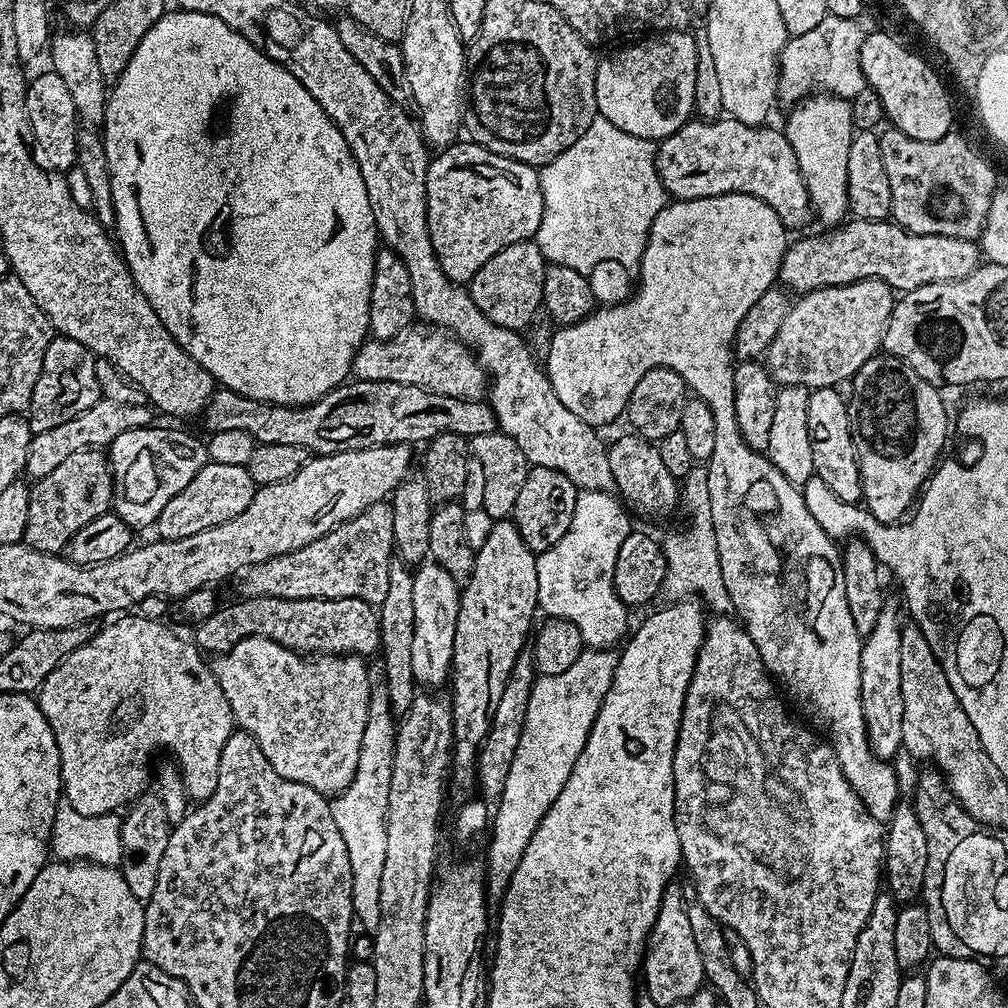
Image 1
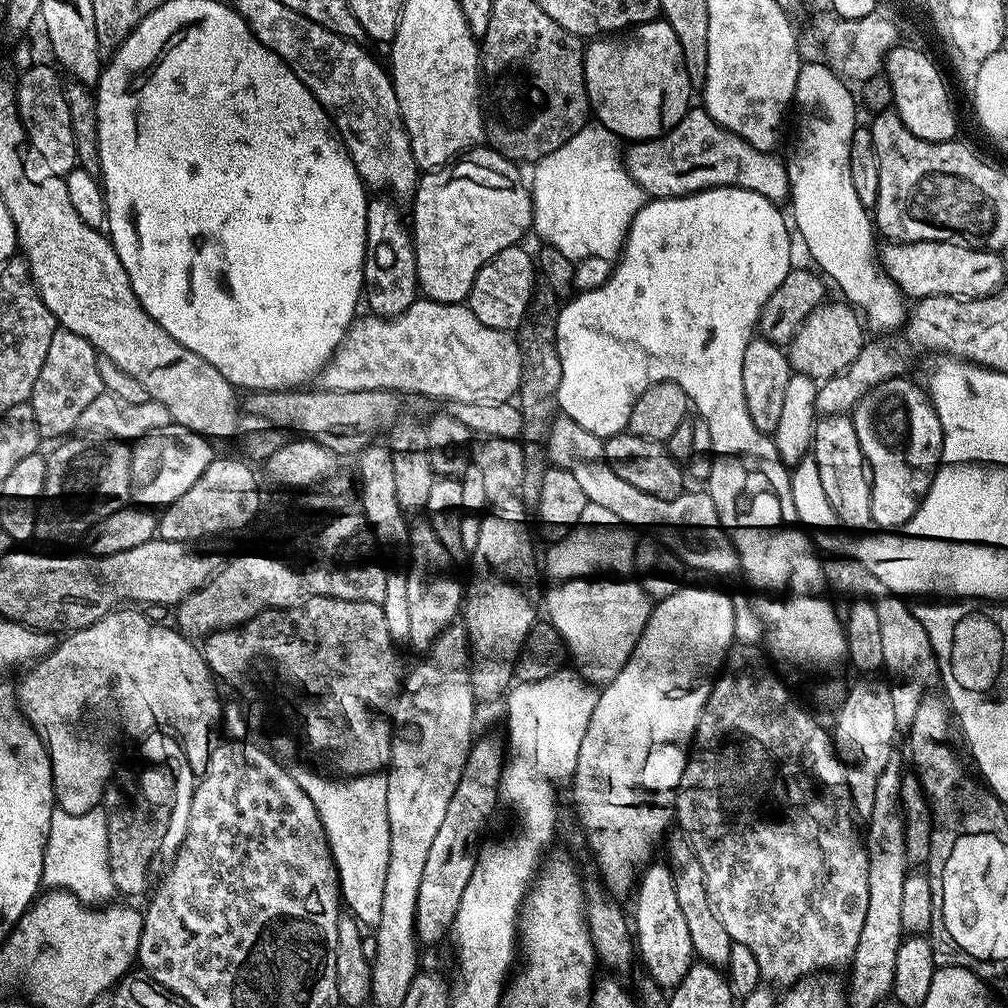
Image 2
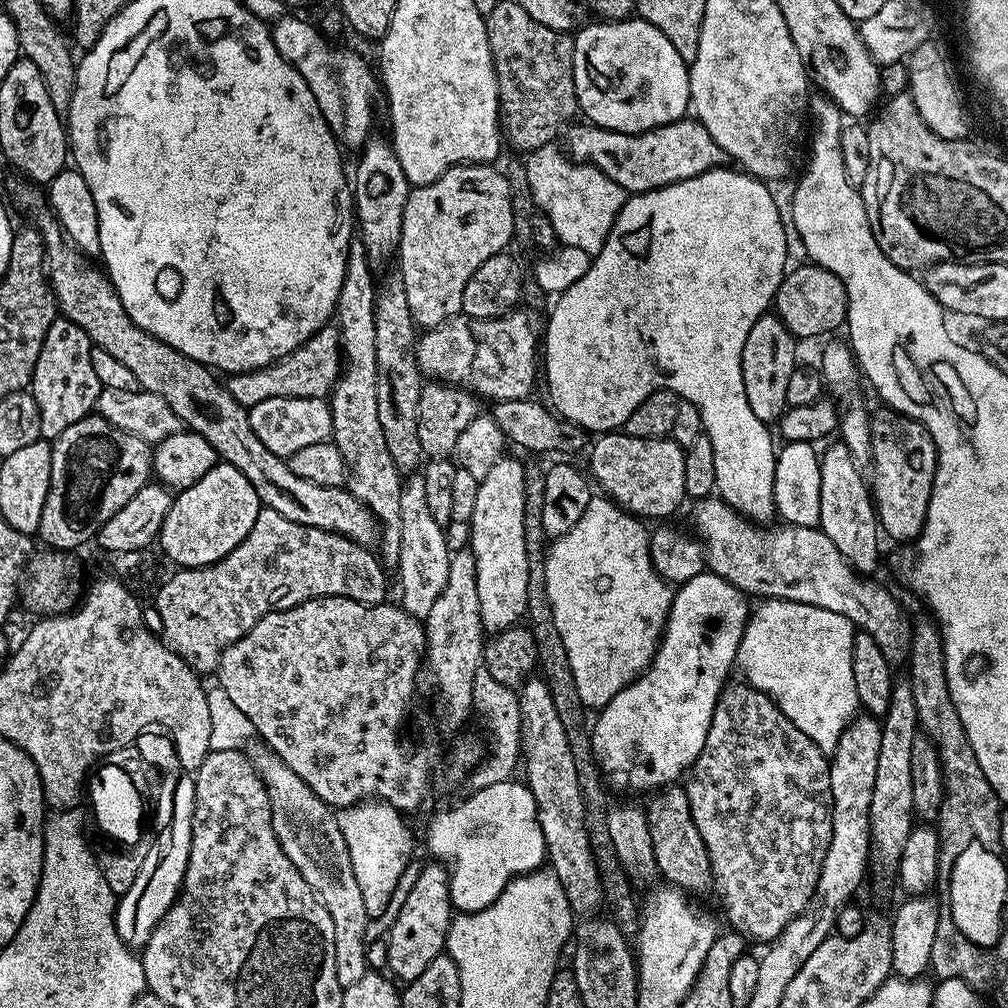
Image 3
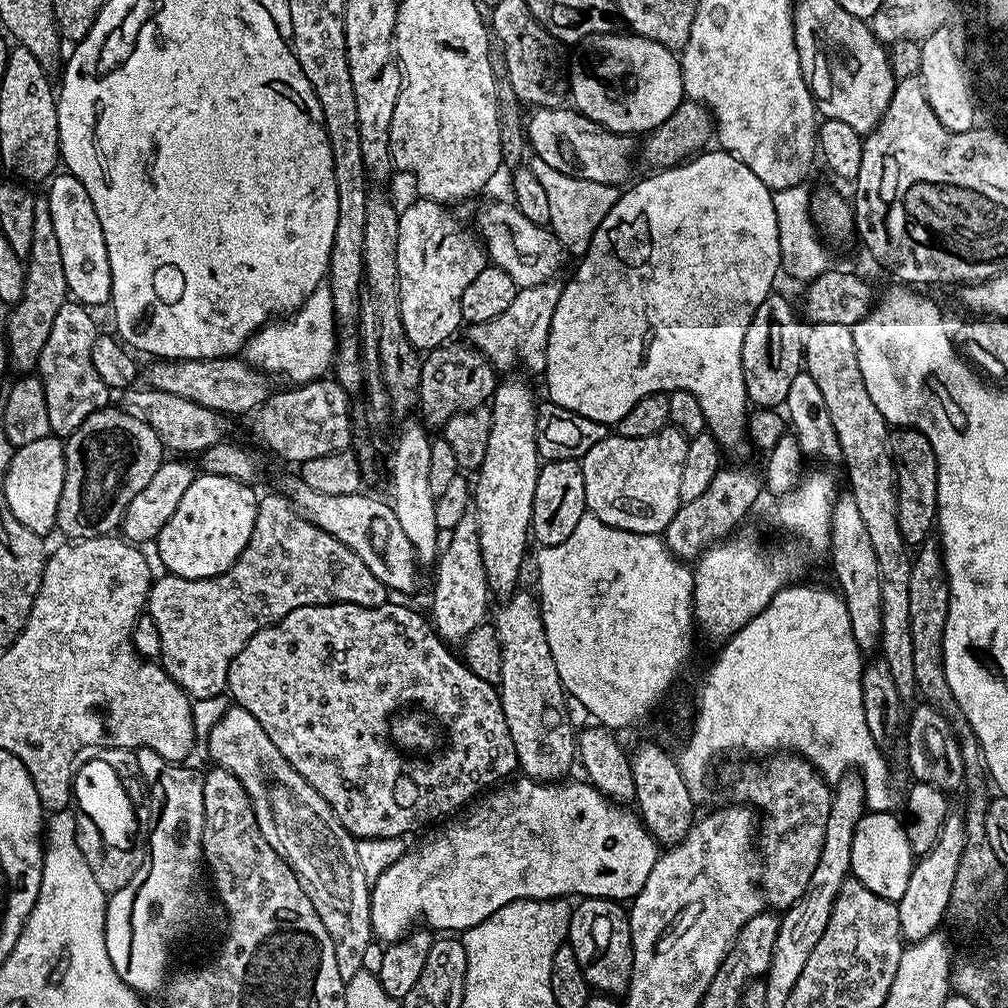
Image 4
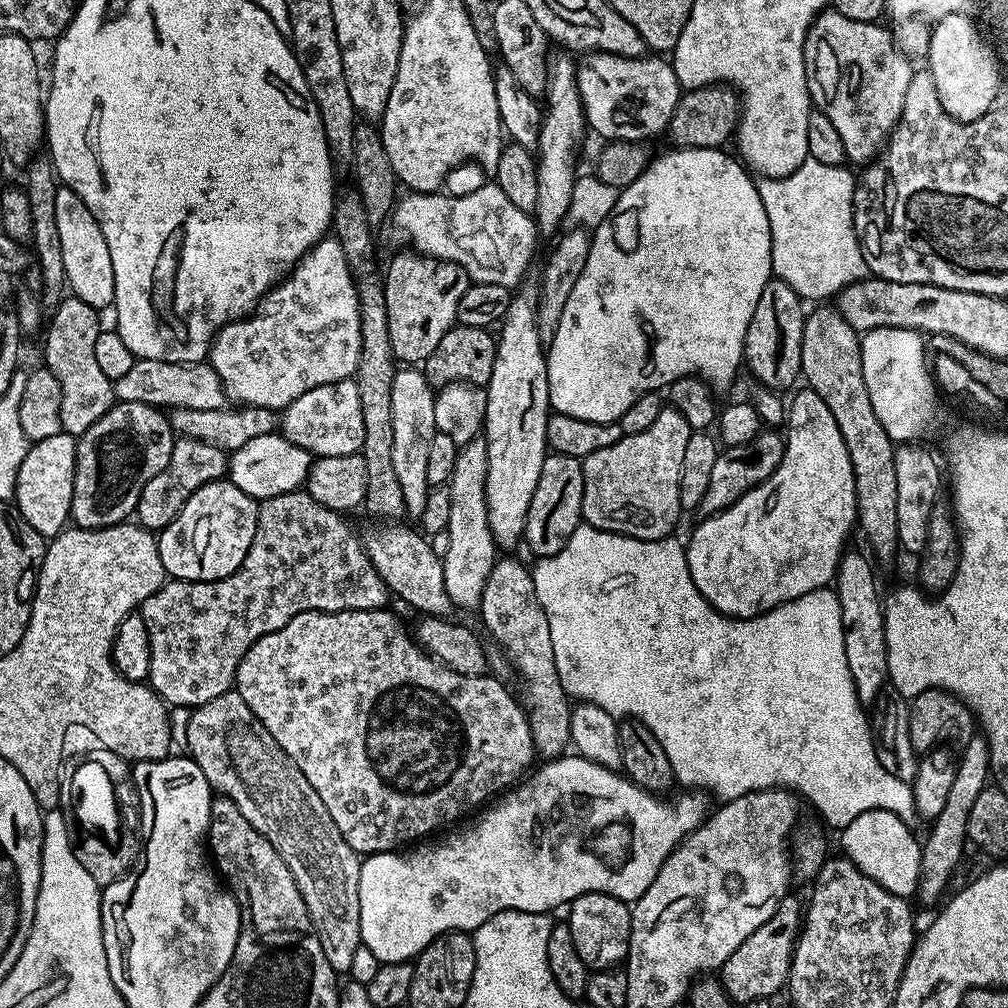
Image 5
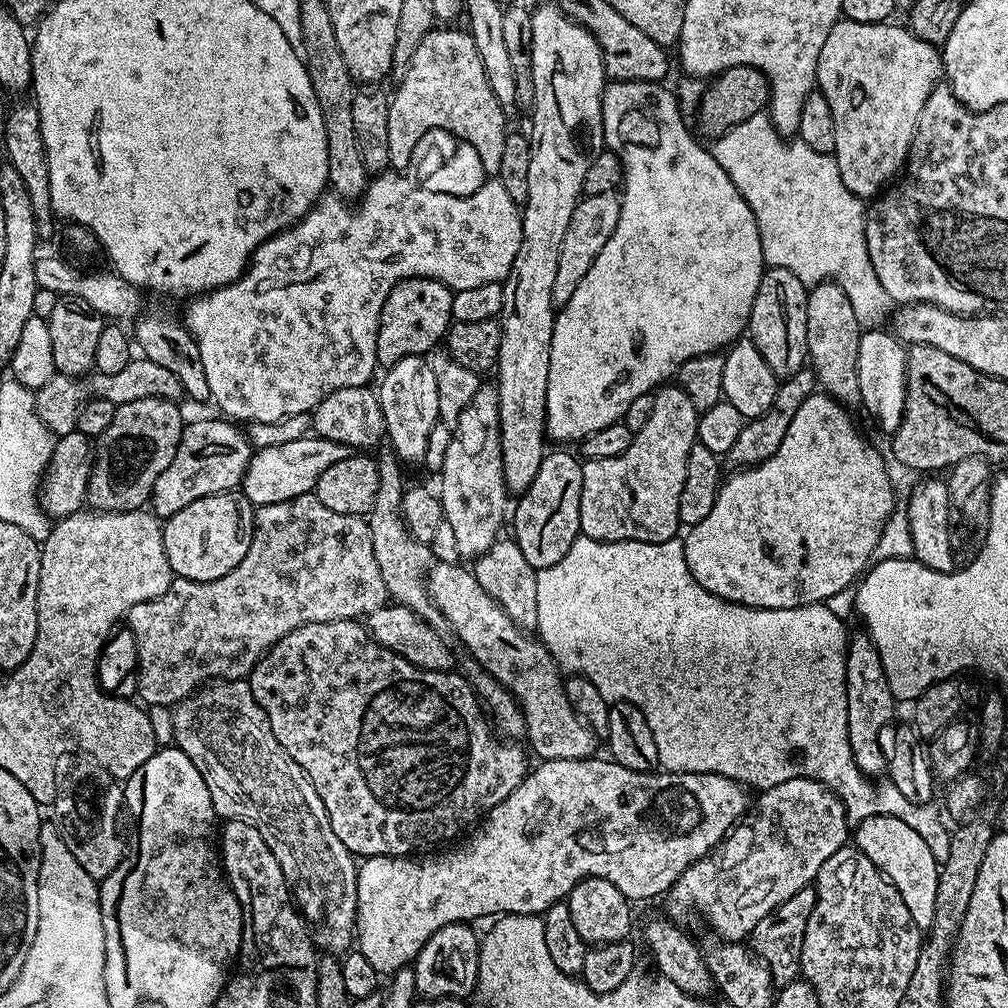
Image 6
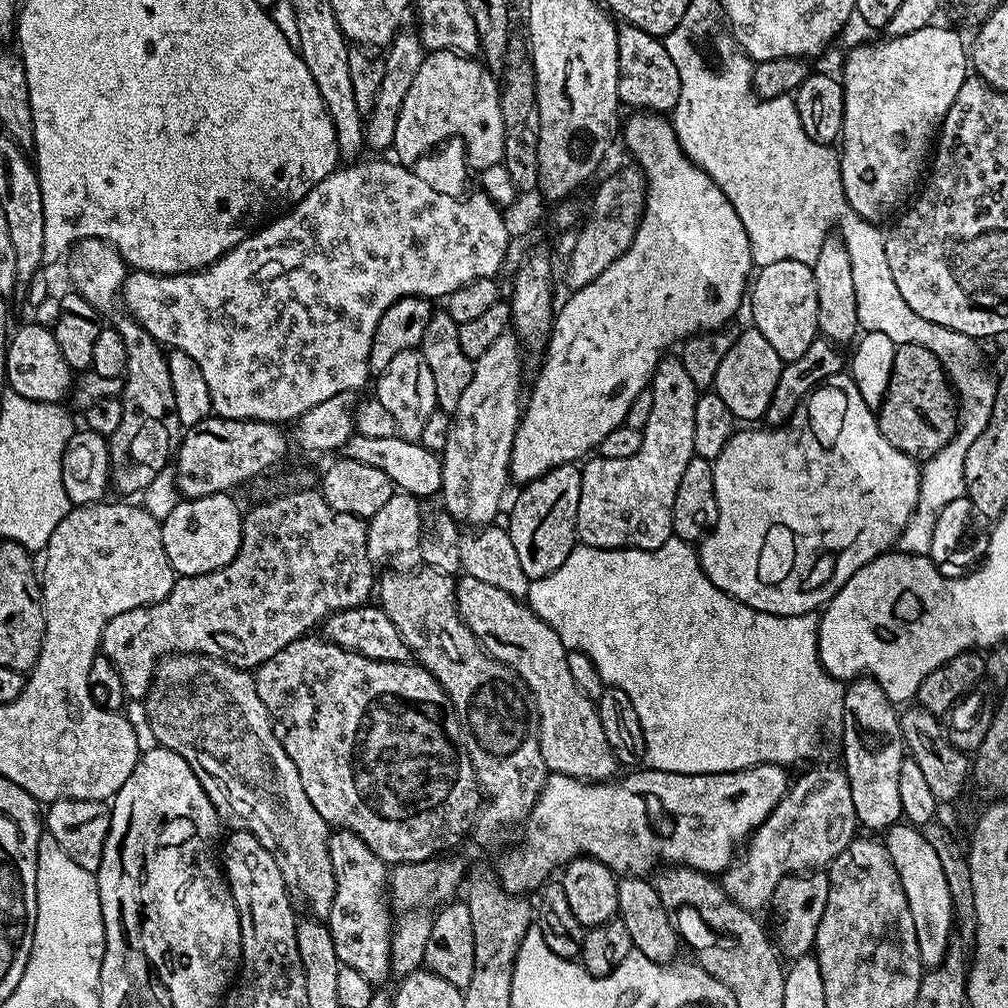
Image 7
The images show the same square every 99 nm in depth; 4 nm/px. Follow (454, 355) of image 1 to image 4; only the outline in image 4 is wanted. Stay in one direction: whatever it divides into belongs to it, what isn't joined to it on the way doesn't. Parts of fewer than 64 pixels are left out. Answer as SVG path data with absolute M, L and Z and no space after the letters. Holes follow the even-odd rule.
M556 282L521 288L517 291L514 302L510 302L507 310L502 310L498 318L490 318L490 322L468 324L467 343L482 353L497 373L508 374L512 367L521 360L528 372L548 371L548 339L550 338L550 322L554 322L554 310L558 306L561 285ZM214 358L213 360L162 360L151 361L148 369L143 369L142 380L154 390L166 390L166 394L178 394L198 406L232 416L255 413L268 400L270 395L269 377L252 367L243 358Z

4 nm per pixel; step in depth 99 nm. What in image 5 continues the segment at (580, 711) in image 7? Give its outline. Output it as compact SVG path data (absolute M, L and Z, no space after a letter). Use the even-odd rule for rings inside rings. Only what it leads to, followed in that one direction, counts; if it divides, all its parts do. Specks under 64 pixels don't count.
M384 522L376 526L380 528L369 530L363 541L370 562L378 570L389 593L394 594L395 599L397 596L402 603L409 604L416 614L451 617L454 605L450 594L446 592L443 559L434 554L431 543L419 531L411 532L402 525L400 522Z

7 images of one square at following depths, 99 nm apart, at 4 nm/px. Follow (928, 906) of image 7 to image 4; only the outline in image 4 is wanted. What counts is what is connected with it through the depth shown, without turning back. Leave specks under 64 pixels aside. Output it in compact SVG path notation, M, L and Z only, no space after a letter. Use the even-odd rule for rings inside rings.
M865 811L854 830L854 846L850 850L851 875L866 890L874 890L878 898L898 901L906 891L906 882L910 882L910 874L914 863L914 853L910 842L906 842L906 830L902 826L899 815L889 812Z

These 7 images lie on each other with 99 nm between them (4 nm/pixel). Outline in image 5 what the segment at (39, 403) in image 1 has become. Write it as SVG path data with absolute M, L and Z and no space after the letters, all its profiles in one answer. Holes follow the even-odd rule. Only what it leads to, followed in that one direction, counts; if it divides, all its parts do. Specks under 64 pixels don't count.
M68 296L61 299L53 312L55 314L48 328L48 337L44 340L43 363L54 374L54 378L58 378L62 388L60 427L79 438L117 403L116 390L113 381L102 374L94 358L94 341L102 331L97 309L87 306L81 299Z

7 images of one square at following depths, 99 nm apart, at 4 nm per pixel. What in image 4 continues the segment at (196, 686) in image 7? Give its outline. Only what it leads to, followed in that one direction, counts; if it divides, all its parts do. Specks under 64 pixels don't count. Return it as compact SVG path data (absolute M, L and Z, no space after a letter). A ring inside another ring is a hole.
M228 706L210 730L206 745L209 754L212 755L211 763L230 770L230 774L234 774L238 782L242 782L252 803L260 833L266 838L266 842L270 842L272 849L295 870L300 885L312 899L318 918L322 918L322 926L326 926L326 934L330 934L330 942L334 942L334 962L338 962L338 974L342 974L346 982L354 978L354 974L364 971L362 957L366 954L366 946L374 942L372 893L370 881L359 865L357 837L351 836L347 828L342 826L342 822L338 822L334 810L330 810L322 794L318 794L318 790L314 790L314 786L310 786L310 782L306 782L306 778L302 778L302 774L298 774L298 770L290 766L290 762L280 753L278 746L270 742L270 734L266 734L262 726L258 726L258 718L254 718L250 710Z

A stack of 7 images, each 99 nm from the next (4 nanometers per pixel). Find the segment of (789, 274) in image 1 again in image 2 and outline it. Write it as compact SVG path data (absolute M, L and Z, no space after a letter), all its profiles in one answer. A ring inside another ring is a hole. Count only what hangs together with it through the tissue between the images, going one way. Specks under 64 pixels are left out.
M884 242L879 245L878 259L880 267L896 283L905 297L913 301L925 300L931 296L949 296L959 300L977 300L994 294L999 288L1005 287L1004 259L999 252L989 252L987 248L967 248L964 244L946 242L914 242L901 244L899 242Z

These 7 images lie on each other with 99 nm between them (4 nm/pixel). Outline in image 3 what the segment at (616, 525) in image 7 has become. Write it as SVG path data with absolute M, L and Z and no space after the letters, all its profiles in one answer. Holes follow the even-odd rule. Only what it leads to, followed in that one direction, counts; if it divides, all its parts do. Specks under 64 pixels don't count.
M613 430L610 432L605 432L603 434L597 435L595 437L596 445L592 448L592 472L591 475L594 477L596 475L596 480L601 484L603 491L607 493L609 497L615 503L619 504L621 508L635 514L637 517L645 518L644 516L664 516L660 518L668 518L668 515L679 506L680 503L686 500L684 494L684 487L686 486L686 462L684 461L685 449L680 448L676 445L671 438L665 438L663 440L655 440L654 438L634 438L633 436L628 436L623 432L623 430Z

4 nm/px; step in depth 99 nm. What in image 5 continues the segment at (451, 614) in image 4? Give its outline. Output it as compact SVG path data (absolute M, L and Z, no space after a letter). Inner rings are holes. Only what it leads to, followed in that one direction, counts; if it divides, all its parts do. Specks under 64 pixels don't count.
M483 438L459 445L460 453L454 462L454 470L448 478L447 490L450 494L450 522L448 534L450 546L447 547L444 561L446 592L450 594L457 609L479 609L482 590L486 590L486 578L496 565L498 549L486 510L486 466L488 465L488 444Z

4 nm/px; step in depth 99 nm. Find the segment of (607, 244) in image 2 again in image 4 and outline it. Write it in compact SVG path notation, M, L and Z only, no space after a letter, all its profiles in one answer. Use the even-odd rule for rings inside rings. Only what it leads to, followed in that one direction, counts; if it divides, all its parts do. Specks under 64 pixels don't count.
M533 159L530 166L534 170L538 182L542 182L543 188L550 201L550 227L558 242L564 247L565 253L574 254L579 258L590 246L598 226L602 226L602 218L610 214L614 202L618 202L621 194L619 187L602 182L586 182L582 178L570 178L550 166L546 162Z

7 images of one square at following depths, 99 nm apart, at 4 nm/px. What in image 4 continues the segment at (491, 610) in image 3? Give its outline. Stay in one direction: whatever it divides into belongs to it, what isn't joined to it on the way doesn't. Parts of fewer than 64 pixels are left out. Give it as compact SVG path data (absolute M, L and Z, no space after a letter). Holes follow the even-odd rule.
M508 380L497 383L496 392L492 395L490 401L492 409L492 417L490 418L490 442L486 442L486 458L482 462L482 466L478 469L477 480L474 480L474 515L480 523L480 545L482 546L482 562L486 566L486 578L488 579L489 589L493 593L496 592L500 598L507 597L509 594L517 591L518 588L518 568L525 553L529 551L530 546L530 529L532 527L532 507L534 506L534 486L538 482L538 474L540 473L541 459L540 452L536 449L536 410L538 407L538 399L532 393L532 388L524 380Z

